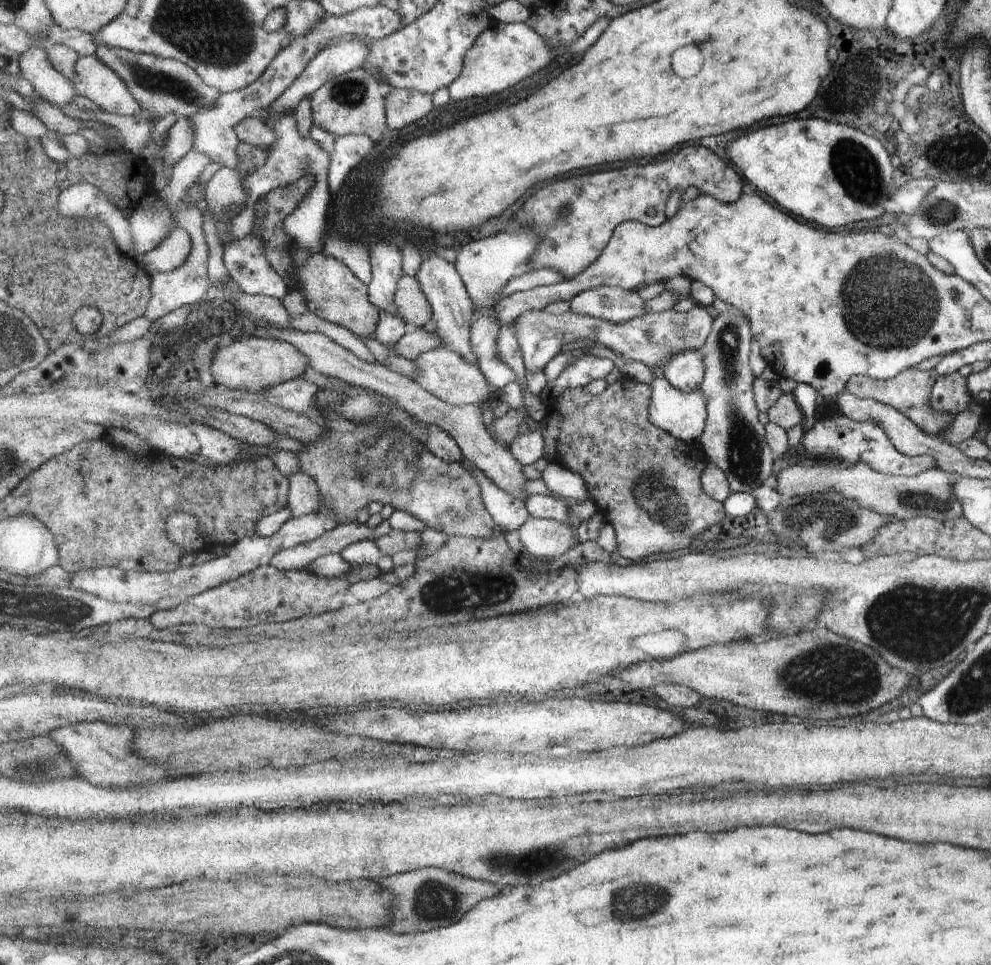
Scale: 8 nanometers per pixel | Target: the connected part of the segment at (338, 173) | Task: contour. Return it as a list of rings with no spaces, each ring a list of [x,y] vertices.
[[[315,124],[310,136],[331,155],[329,184],[332,193],[341,190],[349,172],[357,168],[375,146],[374,140],[366,135],[336,135]]]

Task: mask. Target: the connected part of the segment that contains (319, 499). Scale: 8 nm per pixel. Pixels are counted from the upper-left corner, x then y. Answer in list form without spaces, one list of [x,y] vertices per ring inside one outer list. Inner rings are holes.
[[[299,472],[290,476],[290,486],[287,507],[295,517],[317,513],[324,506],[324,498],[317,481],[307,473]]]

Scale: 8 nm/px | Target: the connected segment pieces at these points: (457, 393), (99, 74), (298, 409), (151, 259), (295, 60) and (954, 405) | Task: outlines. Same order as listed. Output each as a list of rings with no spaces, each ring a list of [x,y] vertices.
[[[447,347],[435,349],[422,354],[416,361],[420,373],[413,379],[426,391],[452,405],[479,405],[483,402],[495,401],[495,390],[479,365],[471,364],[458,352]]]
[[[95,55],[79,57],[76,64],[76,81],[76,91],[78,94],[91,99],[95,104],[98,104],[103,111],[120,115],[132,115],[143,112],[142,104],[135,100],[126,82],[110,66],[107,66]]]
[[[303,377],[283,382],[279,386],[273,386],[266,390],[266,396],[279,400],[279,407],[291,412],[303,414],[307,406],[312,403],[314,396],[318,392],[317,384],[306,381]]]
[[[173,229],[168,237],[144,257],[145,270],[173,272],[181,268],[190,257],[192,251],[192,236],[185,229]]]
[[[385,5],[357,9],[354,13],[342,17],[327,14],[324,20],[316,25],[314,31],[305,37],[295,39],[291,46],[284,48],[257,82],[240,91],[223,93],[211,109],[203,109],[193,115],[196,132],[194,147],[210,156],[212,162],[218,162],[223,168],[236,169],[240,166],[238,148],[242,141],[236,133],[236,126],[249,117],[255,117],[258,110],[269,109],[302,76],[307,65],[317,56],[318,52],[325,49],[331,42],[336,43],[339,39],[349,35],[382,39],[399,32],[403,27],[405,26],[402,16]]]
[[[952,372],[938,376],[931,387],[928,403],[933,410],[954,416],[968,409],[972,395],[967,387],[967,378]]]

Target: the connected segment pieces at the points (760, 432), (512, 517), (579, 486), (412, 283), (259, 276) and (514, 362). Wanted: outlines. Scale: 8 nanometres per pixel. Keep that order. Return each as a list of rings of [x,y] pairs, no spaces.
[[[729,307],[720,313],[715,320],[712,320],[709,334],[699,350],[704,364],[704,373],[699,389],[706,404],[706,423],[699,437],[698,445],[708,462],[723,472],[731,493],[752,494],[755,488],[771,476],[775,455],[767,446],[764,425],[759,423],[757,419],[758,409],[753,404],[754,376],[747,362],[749,339],[752,334],[747,322],[741,316],[731,313],[733,313],[733,308]]]
[[[463,458],[461,465],[467,472],[473,473],[479,480],[485,506],[504,532],[520,530],[530,520],[531,516],[527,508],[527,502],[516,497],[513,493],[505,492],[502,488],[499,488],[479,468],[476,471],[473,466],[474,464],[470,460]]]
[[[553,462],[546,466],[542,478],[547,488],[560,496],[573,498],[573,500],[591,499],[590,490],[585,479],[565,467],[561,462]]]
[[[403,275],[399,279],[395,302],[401,318],[412,328],[430,327],[435,322],[434,310],[417,277]]]
[[[257,233],[223,244],[223,253],[230,278],[242,292],[252,295],[269,295],[279,300],[283,300],[287,296],[291,288],[277,271],[271,269],[266,255],[266,242]]]
[[[513,323],[504,324],[501,327],[498,349],[498,355],[517,373],[521,388],[525,384],[529,390],[526,380],[526,362],[522,357],[521,345],[519,344]]]

